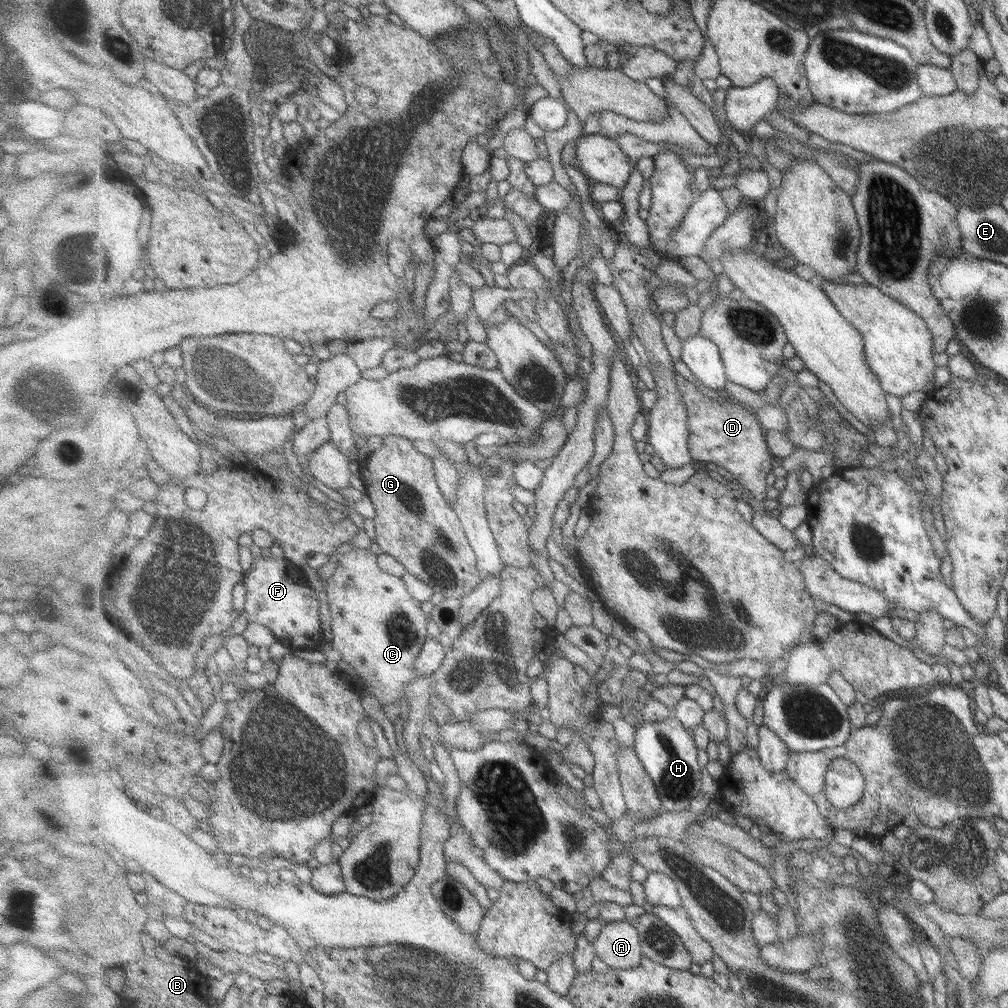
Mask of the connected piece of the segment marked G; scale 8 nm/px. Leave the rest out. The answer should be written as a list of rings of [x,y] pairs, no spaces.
[[[390,435],[383,438],[381,447],[367,457],[360,469],[367,484],[366,494],[376,511],[373,519],[373,541],[378,544],[382,553],[390,554],[399,560],[407,572],[429,583],[436,592],[447,598],[462,599],[482,583],[481,572],[477,568],[478,556],[471,546],[458,513],[454,507],[451,508],[451,504],[445,502],[431,458],[418,452],[411,440]]]

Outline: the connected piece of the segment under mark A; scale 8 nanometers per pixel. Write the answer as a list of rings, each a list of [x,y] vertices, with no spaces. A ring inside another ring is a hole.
[[[625,920],[603,924],[593,943],[600,959],[610,968],[637,968],[644,959],[642,937],[635,925]]]

